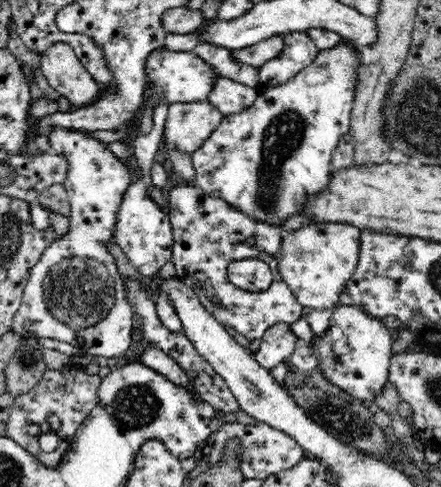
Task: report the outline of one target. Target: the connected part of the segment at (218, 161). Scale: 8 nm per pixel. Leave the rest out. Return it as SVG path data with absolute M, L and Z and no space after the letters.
M341 38L341 44L335 48L327 48L327 50L320 50L315 60L309 66L303 68L295 76L292 76L285 84L275 86L273 88L264 89L259 92L255 102L244 109L244 112L232 113L231 116L224 116L221 125L211 134L208 140L195 152L192 156L192 164L195 167L197 187L201 188L208 196L219 198L233 204L232 209L237 208L237 211L242 212L249 218L252 218L257 223L267 223L272 227L281 226L289 216L293 214L300 214L303 211L303 206L306 206L307 200L311 198L318 198L317 194L322 192L329 186L332 176L332 155L339 145L340 139L350 133L351 124L351 109L352 97L355 92L356 78L355 78L355 63L356 56L354 53L354 44L350 44L348 40Z

